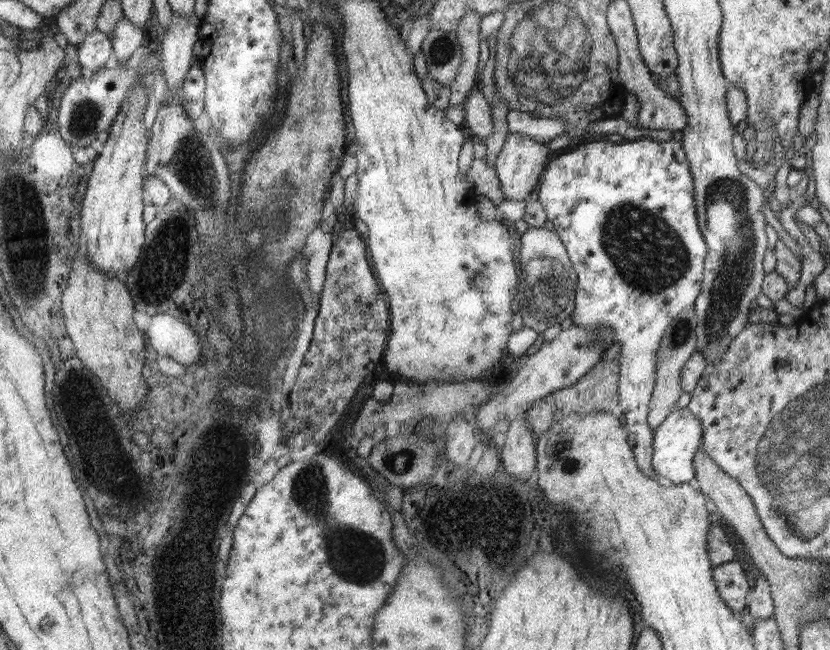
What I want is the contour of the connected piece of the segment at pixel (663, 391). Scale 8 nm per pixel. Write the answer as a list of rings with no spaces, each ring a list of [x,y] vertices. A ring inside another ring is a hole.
[[[688,307],[668,326],[663,335],[663,342],[657,351],[657,378],[653,396],[649,402],[649,423],[652,428],[660,426],[666,417],[676,408],[676,402],[683,394],[681,389],[681,370],[696,350],[697,317],[693,307]]]

